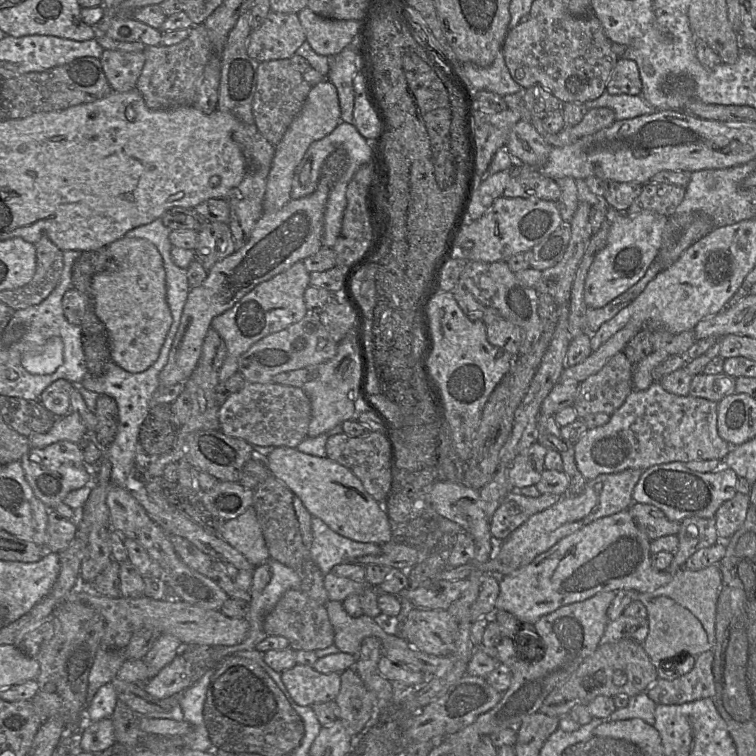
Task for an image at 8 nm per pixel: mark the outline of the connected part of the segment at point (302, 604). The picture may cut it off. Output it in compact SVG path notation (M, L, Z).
M290 589L283 594L275 607L266 615L263 628L268 636L285 637L289 647L295 651L324 649L334 642L334 630L324 604L310 598L301 589Z

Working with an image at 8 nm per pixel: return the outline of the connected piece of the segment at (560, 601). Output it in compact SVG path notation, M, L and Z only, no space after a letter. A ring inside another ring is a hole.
M628 510L597 519L576 532L564 537L552 548L538 555L530 564L499 577L500 592L496 609L513 614L520 622L537 622L542 616L560 607L581 602L601 592L635 590L638 593L652 592L669 584L674 572L659 571L651 564L651 540L640 530Z

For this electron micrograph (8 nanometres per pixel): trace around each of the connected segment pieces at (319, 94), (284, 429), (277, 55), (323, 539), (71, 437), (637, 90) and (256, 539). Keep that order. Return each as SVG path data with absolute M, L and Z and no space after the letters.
M325 79L311 88L301 111L288 127L281 141L275 145L262 203L264 212L279 210L291 200L293 176L308 147L311 143L332 133L340 122L342 122L341 109L337 90L331 81Z
M249 383L238 392L232 394L219 408L220 431L224 434L240 438L251 445L262 447L291 447L298 445L308 437L311 420L311 402L302 388L275 383Z
M269 11L260 27L251 31L247 53L256 61L290 59L306 41L297 14Z
M312 517L311 526L311 558L324 575L330 573L338 564L357 563L355 561L362 556L379 555L382 552L381 545L362 543L344 537L317 517Z
M69 412L57 417L53 427L46 433L34 433L29 436L30 448L44 448L58 441L79 443L87 435L87 429L77 413Z
M619 58L607 82L606 92L612 95L641 95L642 82L637 63Z
M253 505L240 516L223 521L220 524L220 536L243 554L253 566L270 561L269 551Z

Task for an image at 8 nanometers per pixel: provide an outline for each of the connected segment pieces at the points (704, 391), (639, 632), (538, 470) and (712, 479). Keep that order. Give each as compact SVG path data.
M724 372L715 375L698 374L690 383L689 395L718 403L736 393L736 378Z
M621 615L614 621L609 621L600 644L614 643L623 639L632 639L643 644L649 631L646 618L635 618Z
M535 441L514 459L508 473L513 489L536 485L545 470L544 459L547 451L546 447Z
M670 462L649 467L641 474L633 493L634 503L659 508L666 517L681 523L690 517L715 518L718 508L737 493L738 475L730 468L716 472L697 472L683 462Z

